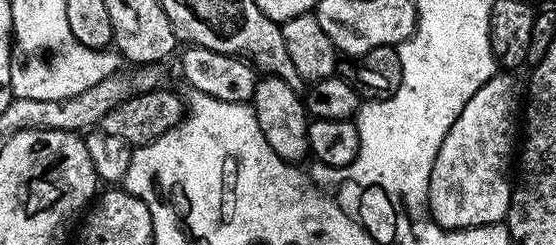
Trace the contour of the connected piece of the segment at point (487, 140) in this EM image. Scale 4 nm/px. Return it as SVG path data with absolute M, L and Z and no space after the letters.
M502 71L488 79L452 123L432 163L428 183L430 216L442 229L475 229L505 222L512 192L512 166L520 137L518 81Z

